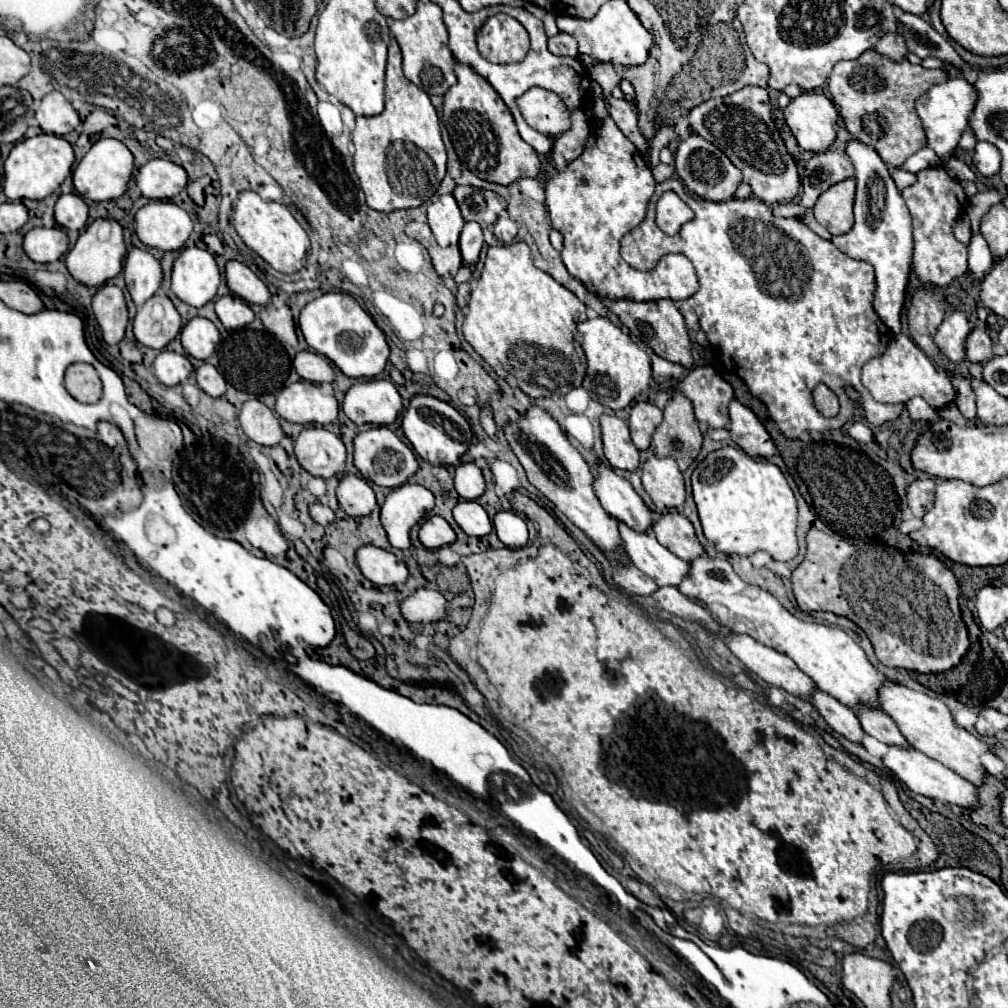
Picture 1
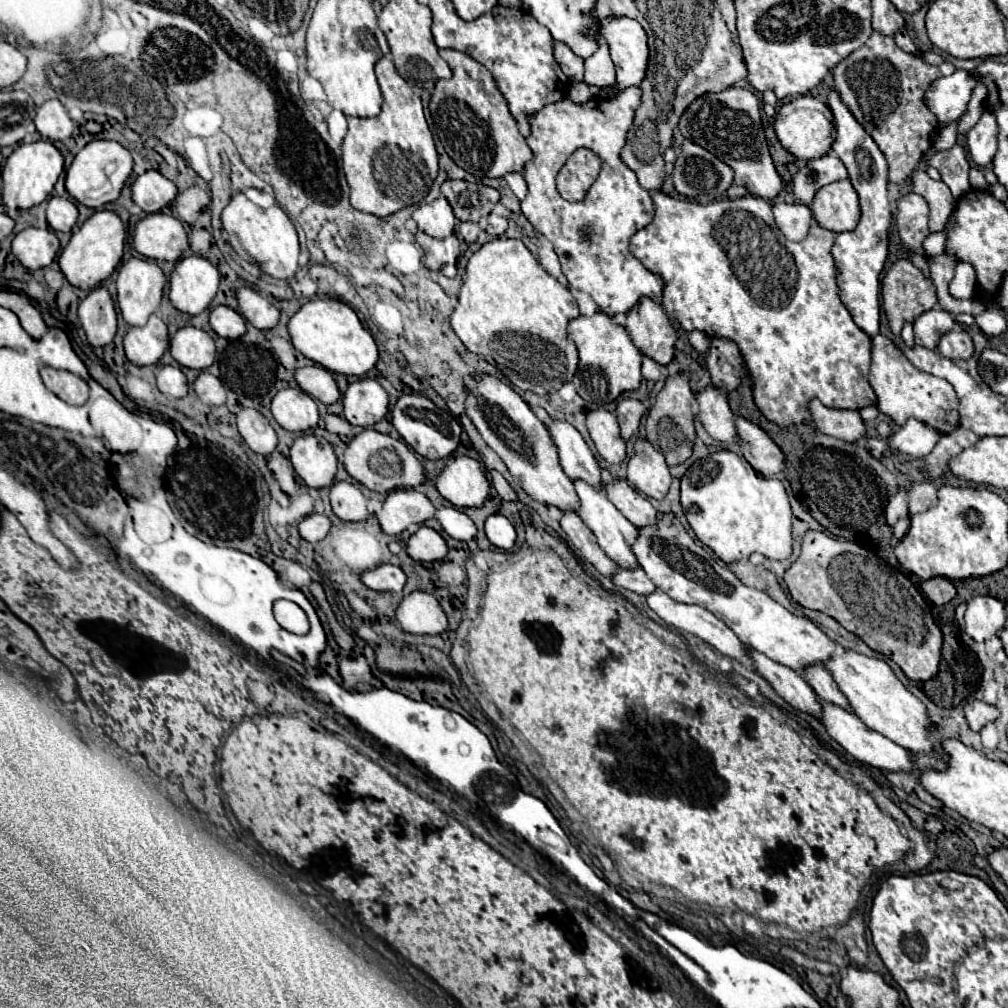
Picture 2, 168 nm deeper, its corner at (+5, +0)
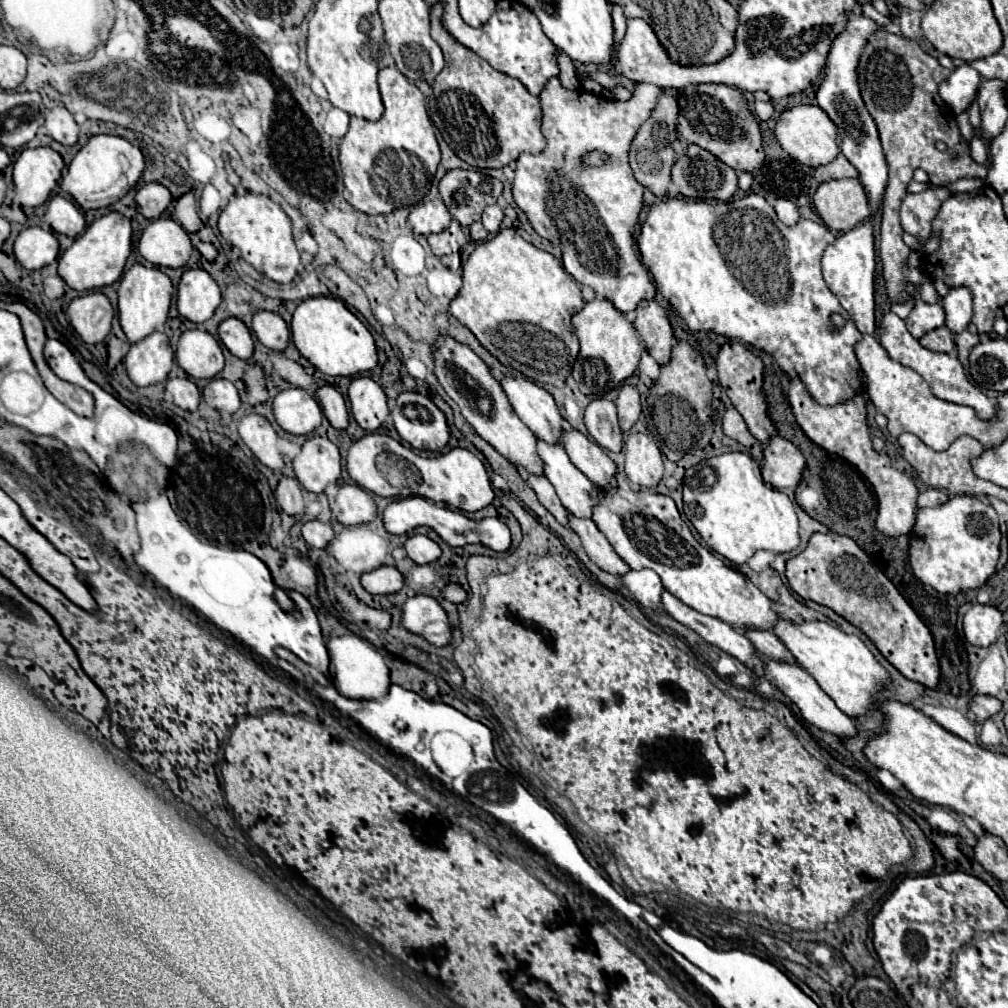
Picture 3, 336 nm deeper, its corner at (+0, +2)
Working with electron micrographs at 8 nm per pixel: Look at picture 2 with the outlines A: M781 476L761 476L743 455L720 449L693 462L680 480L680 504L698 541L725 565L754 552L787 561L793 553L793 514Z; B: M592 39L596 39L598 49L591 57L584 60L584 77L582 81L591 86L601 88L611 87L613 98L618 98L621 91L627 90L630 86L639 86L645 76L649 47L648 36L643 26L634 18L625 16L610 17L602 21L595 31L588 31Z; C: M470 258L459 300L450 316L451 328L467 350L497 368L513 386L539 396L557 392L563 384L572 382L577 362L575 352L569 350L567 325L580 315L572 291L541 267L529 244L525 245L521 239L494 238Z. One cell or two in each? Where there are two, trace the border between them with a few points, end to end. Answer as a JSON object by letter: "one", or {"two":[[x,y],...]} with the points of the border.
{"A":"one","B":{"two":[[598,45],[603,42],[609,50],[609,57],[615,68],[615,82],[612,87]]},"C":"one"}

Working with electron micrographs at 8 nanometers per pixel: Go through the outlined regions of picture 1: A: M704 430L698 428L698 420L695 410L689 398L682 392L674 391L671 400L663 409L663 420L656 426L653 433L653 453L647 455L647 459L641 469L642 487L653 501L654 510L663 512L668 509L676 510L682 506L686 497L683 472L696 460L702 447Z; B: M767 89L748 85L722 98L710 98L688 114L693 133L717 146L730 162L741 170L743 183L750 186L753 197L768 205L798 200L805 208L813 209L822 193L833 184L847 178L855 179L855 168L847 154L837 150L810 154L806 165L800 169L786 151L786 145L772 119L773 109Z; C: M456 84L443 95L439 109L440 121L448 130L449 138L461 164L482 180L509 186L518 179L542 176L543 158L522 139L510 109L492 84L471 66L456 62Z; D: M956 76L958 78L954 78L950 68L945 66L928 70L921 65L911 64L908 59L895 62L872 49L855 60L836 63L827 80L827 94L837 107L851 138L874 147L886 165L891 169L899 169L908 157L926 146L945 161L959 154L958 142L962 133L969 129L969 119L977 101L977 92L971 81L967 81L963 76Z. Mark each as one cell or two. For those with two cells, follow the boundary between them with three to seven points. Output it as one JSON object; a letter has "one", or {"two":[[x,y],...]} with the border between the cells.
{"A":{"two":[[653,453],[660,457],[668,455],[675,461],[677,467],[682,472]]},"B":{"two":[[801,169],[799,171],[800,190],[797,196],[798,199]]},"C":"one","D":{"two":[[950,74],[944,81],[932,85],[914,103],[916,113],[921,119],[927,145]]}}

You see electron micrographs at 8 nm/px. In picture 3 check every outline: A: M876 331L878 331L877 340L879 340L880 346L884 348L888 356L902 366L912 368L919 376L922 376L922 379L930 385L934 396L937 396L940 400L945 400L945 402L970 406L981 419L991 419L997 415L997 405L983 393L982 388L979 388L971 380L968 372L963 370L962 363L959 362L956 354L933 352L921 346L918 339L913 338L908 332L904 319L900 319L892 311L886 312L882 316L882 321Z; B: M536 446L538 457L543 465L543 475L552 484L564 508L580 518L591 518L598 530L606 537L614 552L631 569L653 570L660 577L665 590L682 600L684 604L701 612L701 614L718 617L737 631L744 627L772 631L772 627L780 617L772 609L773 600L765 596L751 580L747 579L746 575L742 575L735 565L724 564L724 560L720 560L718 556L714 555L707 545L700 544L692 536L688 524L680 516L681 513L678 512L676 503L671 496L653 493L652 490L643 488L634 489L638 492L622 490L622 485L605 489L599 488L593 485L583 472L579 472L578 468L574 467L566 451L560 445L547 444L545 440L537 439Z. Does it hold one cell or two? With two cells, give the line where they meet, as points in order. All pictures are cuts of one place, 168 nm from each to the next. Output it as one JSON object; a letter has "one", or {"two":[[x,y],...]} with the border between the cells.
{"A":"one","B":{"two":[[593,485],[596,490],[596,501],[591,508],[591,517]]}}

